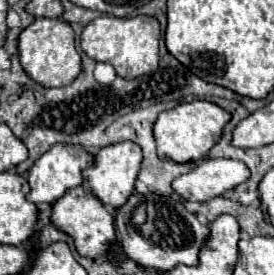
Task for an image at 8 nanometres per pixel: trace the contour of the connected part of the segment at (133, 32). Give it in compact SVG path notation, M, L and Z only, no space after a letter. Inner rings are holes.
M100 16L84 28L80 36L80 48L92 60L108 62L114 66L118 76L132 80L158 68L158 60L160 60L158 40L160 40L160 24L154 16L134 16L134 18Z

